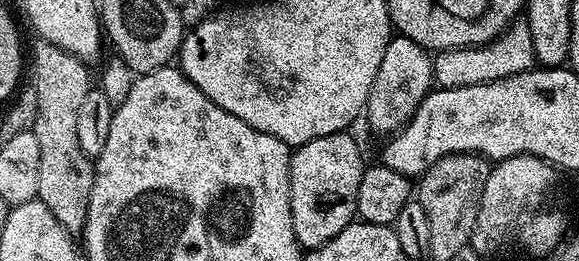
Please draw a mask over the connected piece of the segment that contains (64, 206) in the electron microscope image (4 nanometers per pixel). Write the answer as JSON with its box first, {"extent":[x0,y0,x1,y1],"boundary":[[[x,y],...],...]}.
{"extent":[30,42,96,233],"boundary":[[[37,42],[37,47],[30,51],[30,63],[33,71],[30,83],[37,89],[37,119],[31,131],[38,137],[38,193],[36,199],[45,203],[54,217],[71,233],[83,232],[86,213],[90,209],[90,189],[94,189],[96,169],[93,160],[82,153],[82,145],[78,145],[78,109],[82,100],[90,90],[88,71],[85,60],[70,54],[52,43]]]}

